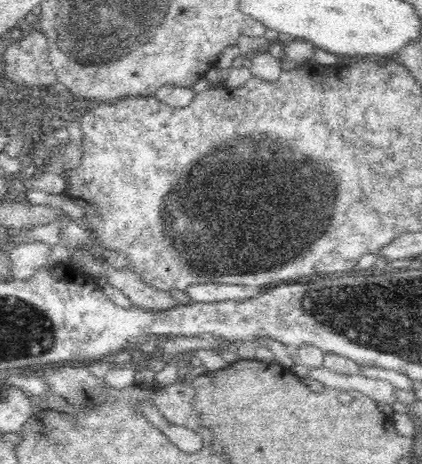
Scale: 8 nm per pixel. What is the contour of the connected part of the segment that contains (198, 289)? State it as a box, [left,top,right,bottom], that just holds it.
[184,283,257,303]

